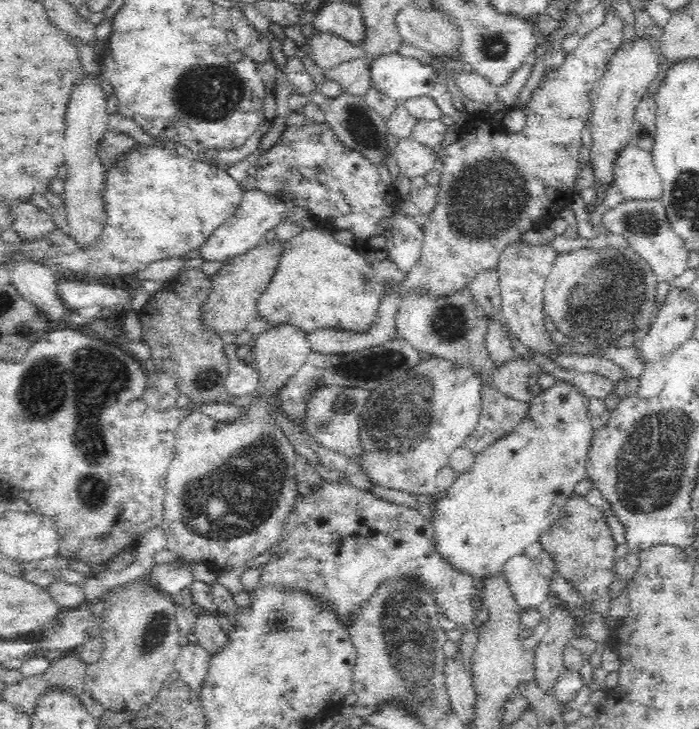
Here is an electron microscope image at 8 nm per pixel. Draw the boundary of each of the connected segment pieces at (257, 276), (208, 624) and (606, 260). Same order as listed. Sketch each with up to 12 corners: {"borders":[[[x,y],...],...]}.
{"borders":[[[262,240],[211,276],[204,325],[237,335],[288,254]],[[197,611],[195,636],[212,656],[229,644],[216,617]],[[632,249],[561,254],[545,314],[574,343],[633,346],[658,278]]]}

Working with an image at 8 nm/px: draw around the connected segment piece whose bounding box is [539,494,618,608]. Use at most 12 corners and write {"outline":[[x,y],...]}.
{"outline":[[572,494],[539,542],[584,607],[617,576],[601,507]]}

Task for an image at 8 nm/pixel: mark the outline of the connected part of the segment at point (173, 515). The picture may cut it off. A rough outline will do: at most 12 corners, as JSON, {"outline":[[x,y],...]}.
{"outline":[[274,325],[250,349],[256,402],[176,428],[166,549],[244,591],[299,493],[274,418],[311,355]]}

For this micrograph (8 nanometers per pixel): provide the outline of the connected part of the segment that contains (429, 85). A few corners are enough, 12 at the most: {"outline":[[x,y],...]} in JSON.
{"outline":[[398,52],[370,58],[370,87],[398,102],[428,94],[437,71]]}

